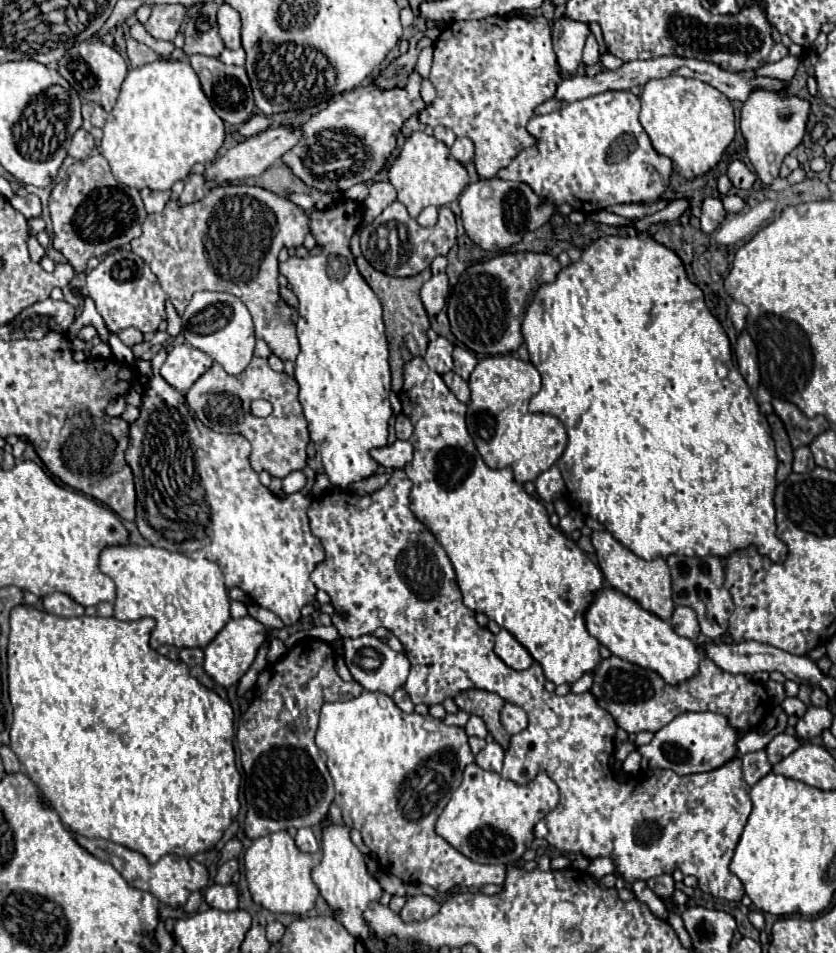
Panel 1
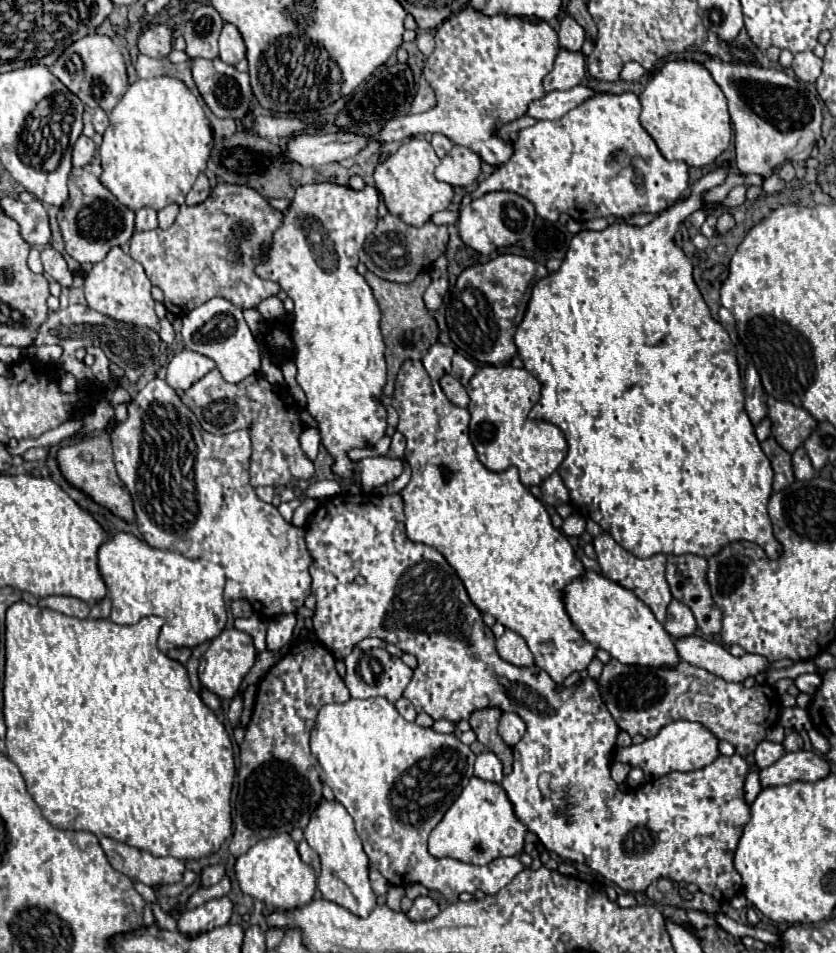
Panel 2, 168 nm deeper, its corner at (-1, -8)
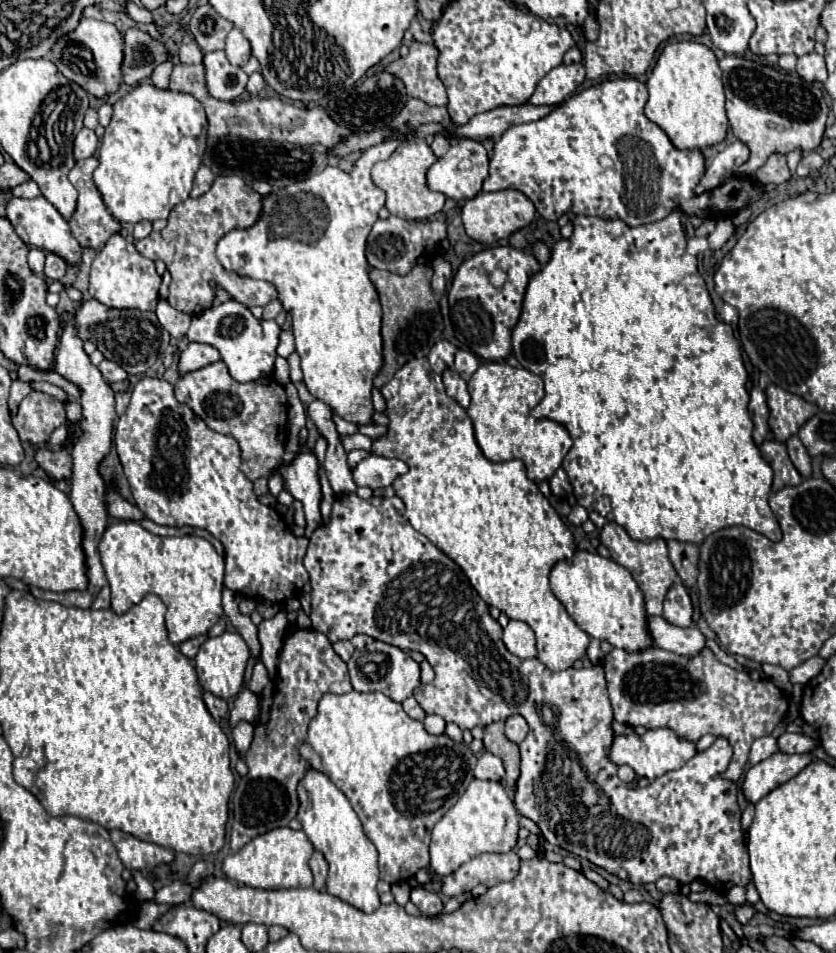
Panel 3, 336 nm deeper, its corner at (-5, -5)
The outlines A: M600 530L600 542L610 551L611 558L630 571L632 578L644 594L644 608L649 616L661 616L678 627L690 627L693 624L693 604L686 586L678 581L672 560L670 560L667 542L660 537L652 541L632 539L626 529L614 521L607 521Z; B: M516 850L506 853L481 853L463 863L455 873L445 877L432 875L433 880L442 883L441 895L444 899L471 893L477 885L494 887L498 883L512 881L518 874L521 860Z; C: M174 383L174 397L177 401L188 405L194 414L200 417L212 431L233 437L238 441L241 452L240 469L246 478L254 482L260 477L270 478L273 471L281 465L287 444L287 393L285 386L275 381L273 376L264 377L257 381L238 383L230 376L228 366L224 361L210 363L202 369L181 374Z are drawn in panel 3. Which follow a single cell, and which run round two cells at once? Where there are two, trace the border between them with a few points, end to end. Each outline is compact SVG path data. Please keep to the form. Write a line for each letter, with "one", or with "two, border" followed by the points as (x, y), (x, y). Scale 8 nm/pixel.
A: two, border (677, 581), (665, 594), (662, 601), (662, 615)
B: one
C: one

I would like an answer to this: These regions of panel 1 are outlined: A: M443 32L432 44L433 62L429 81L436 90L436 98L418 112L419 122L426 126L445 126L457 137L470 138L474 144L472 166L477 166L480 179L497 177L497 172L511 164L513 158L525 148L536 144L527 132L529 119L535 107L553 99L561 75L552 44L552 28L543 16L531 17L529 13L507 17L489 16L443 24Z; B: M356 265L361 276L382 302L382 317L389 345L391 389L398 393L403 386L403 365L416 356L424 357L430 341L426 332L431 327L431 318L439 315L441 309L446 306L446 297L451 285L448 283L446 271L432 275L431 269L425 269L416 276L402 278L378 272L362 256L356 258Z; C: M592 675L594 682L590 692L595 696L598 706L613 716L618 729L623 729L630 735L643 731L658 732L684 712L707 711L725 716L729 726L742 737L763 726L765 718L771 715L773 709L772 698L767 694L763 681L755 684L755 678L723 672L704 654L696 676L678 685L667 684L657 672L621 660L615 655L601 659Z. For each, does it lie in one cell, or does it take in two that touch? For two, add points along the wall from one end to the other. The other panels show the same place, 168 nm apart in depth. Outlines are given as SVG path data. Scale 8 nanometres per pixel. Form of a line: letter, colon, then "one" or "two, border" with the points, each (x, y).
A: one
B: two, border (432, 275), (420, 287), (419, 291), (419, 299), (430, 318)
C: one

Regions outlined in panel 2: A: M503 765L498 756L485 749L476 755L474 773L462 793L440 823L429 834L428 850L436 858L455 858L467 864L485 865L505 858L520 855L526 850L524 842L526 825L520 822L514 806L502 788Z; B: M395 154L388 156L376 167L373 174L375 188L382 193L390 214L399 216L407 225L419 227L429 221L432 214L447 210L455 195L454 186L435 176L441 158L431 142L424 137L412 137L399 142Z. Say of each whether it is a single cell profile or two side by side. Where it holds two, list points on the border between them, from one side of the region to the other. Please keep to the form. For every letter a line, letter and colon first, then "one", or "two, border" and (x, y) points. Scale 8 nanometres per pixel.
A: two, border (473, 775), (487, 780), (500, 783)
B: one

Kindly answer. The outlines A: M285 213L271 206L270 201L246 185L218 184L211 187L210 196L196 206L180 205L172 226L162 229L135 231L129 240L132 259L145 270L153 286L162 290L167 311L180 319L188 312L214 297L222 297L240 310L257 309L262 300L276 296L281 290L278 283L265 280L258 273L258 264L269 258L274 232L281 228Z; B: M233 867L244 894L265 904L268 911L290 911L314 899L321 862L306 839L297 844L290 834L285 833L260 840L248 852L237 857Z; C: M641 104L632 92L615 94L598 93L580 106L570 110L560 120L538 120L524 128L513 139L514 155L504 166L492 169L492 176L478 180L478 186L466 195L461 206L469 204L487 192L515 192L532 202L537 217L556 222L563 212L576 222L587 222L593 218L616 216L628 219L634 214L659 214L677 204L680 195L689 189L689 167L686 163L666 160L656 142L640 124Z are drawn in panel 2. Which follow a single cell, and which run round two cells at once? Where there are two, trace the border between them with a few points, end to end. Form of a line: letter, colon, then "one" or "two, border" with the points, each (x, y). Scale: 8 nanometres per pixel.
A: one
B: two, border (297, 844), (296, 849), (300, 858), (317, 874)
C: one

